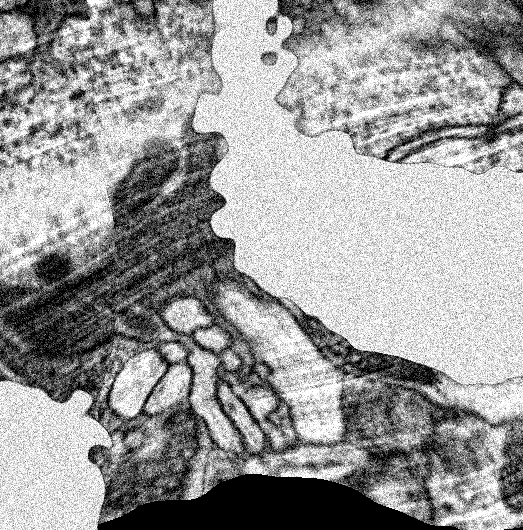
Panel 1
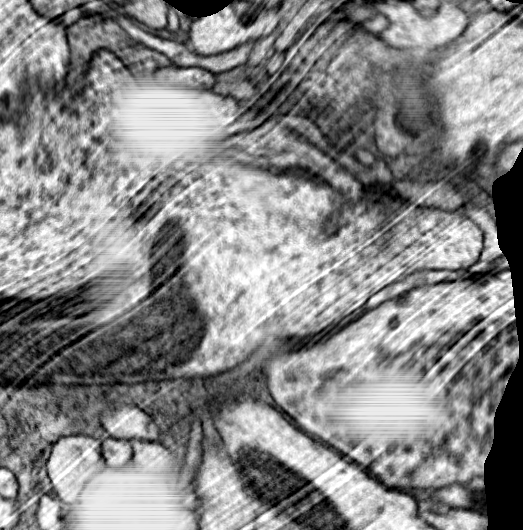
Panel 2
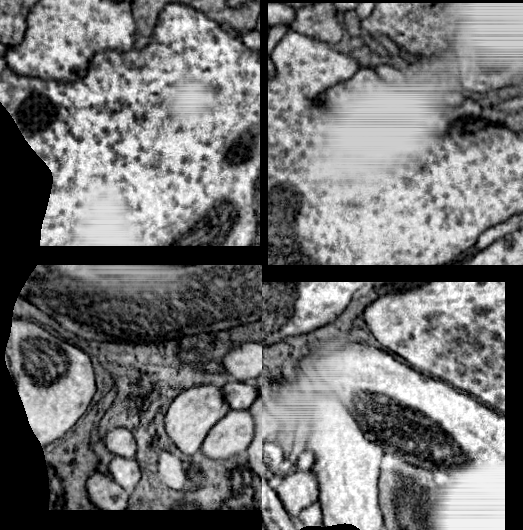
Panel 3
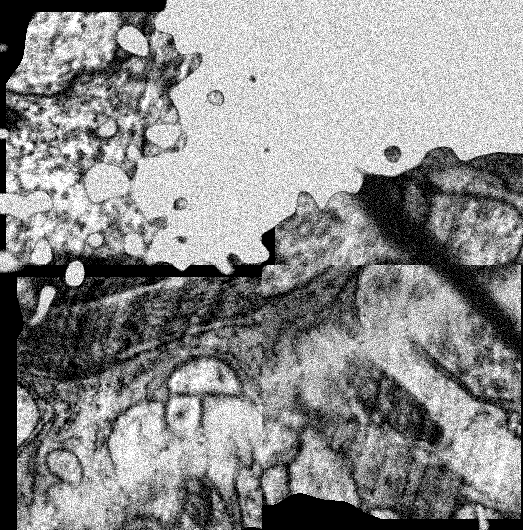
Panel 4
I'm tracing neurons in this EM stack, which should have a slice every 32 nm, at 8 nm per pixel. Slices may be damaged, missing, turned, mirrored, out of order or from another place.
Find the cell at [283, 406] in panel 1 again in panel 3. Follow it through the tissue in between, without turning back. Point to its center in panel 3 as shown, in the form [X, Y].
[312, 517]

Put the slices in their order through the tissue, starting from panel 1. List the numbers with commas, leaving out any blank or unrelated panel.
1, 3, 2, 4

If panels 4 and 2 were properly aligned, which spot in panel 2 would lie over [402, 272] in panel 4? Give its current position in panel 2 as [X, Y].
[311, 366]

